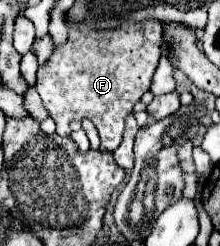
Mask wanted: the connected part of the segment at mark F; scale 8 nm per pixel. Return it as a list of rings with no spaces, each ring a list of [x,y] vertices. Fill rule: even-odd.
[[[66,22],[66,26],[70,28],[70,38],[64,46],[54,46],[52,58],[44,66],[40,66],[38,78],[36,78],[36,90],[46,110],[56,122],[58,136],[68,136],[72,120],[88,118],[98,128],[100,150],[114,152],[116,146],[122,142],[126,116],[132,112],[134,104],[142,98],[142,94],[150,88],[158,60],[162,56],[162,50],[160,50],[162,24],[160,22],[126,22],[122,30],[110,30],[106,34],[98,34],[96,30],[90,30],[86,26],[78,26],[78,30],[72,30],[70,22]]]

